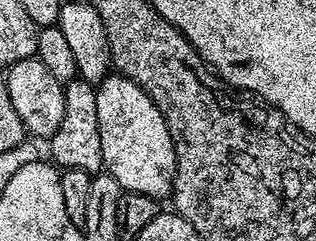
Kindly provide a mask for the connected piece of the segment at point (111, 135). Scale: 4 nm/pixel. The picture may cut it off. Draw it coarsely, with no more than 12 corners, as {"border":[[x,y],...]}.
{"border":[[127,77],[96,88],[105,172],[169,198],[176,151],[156,103]]}

